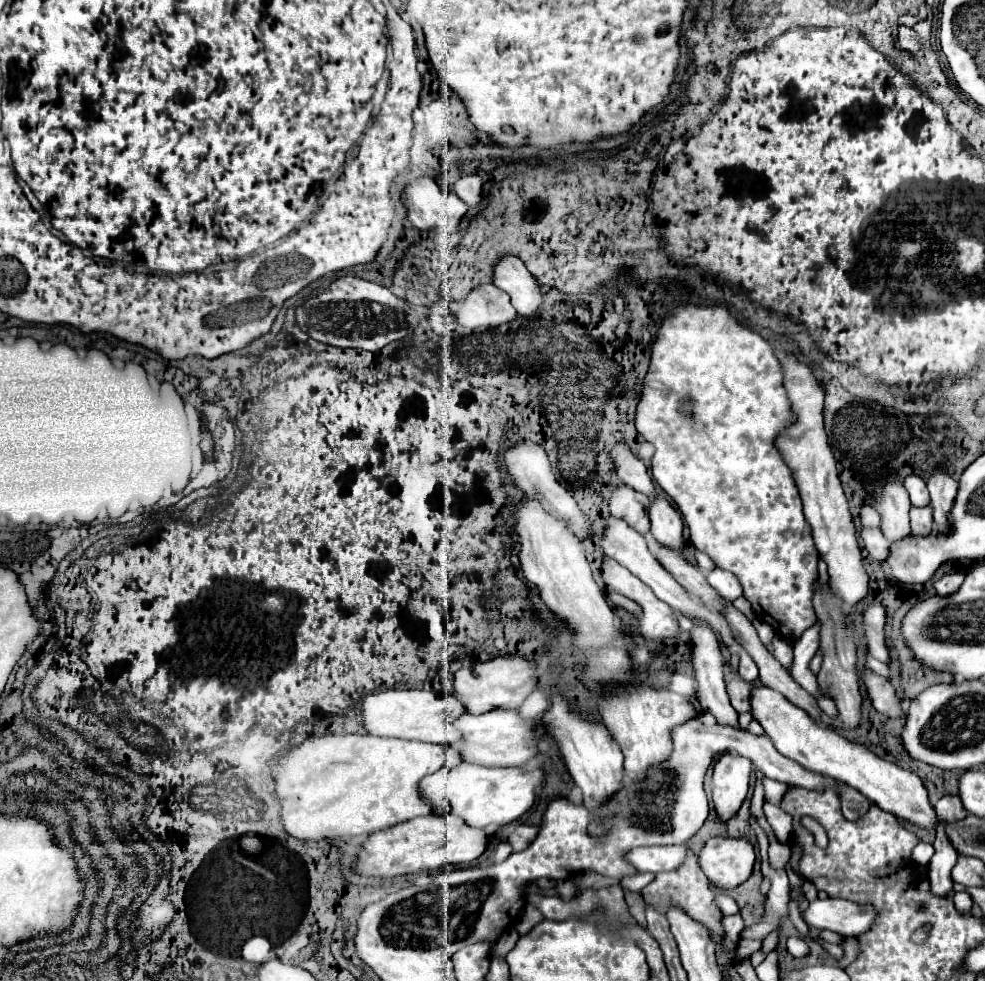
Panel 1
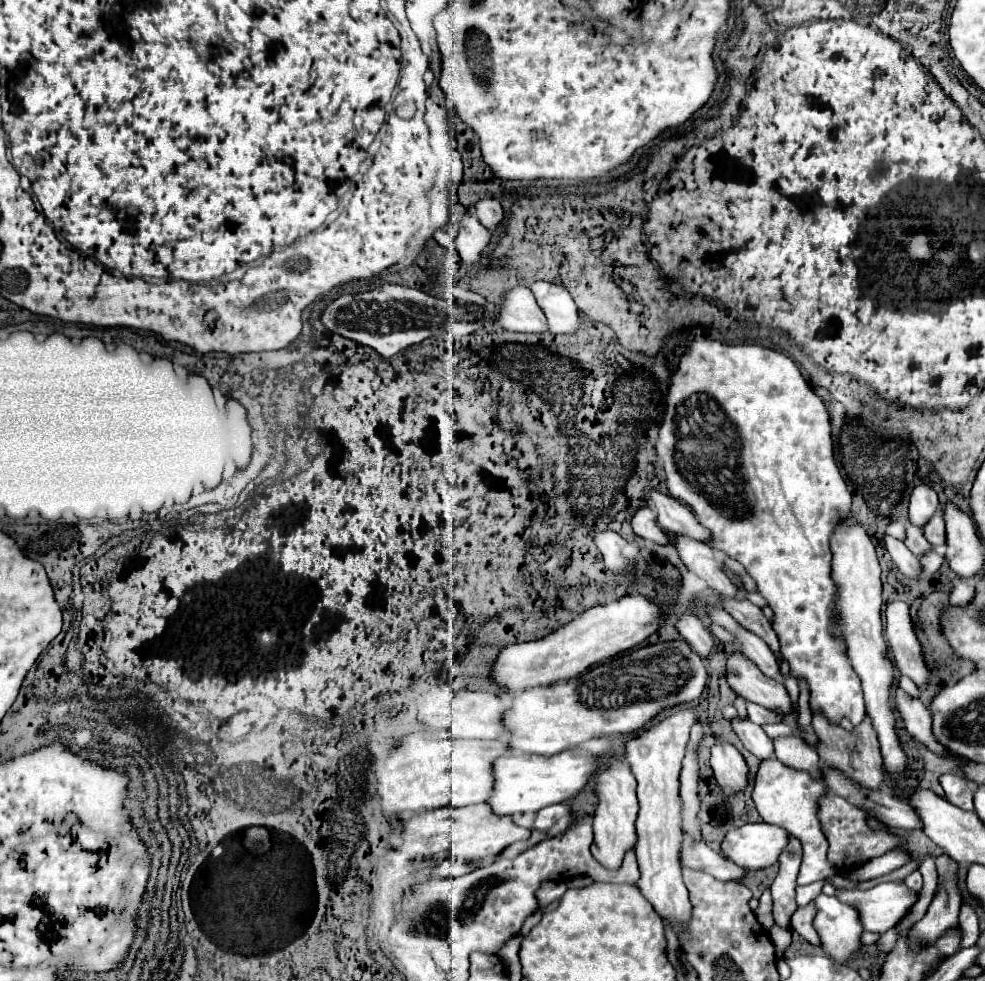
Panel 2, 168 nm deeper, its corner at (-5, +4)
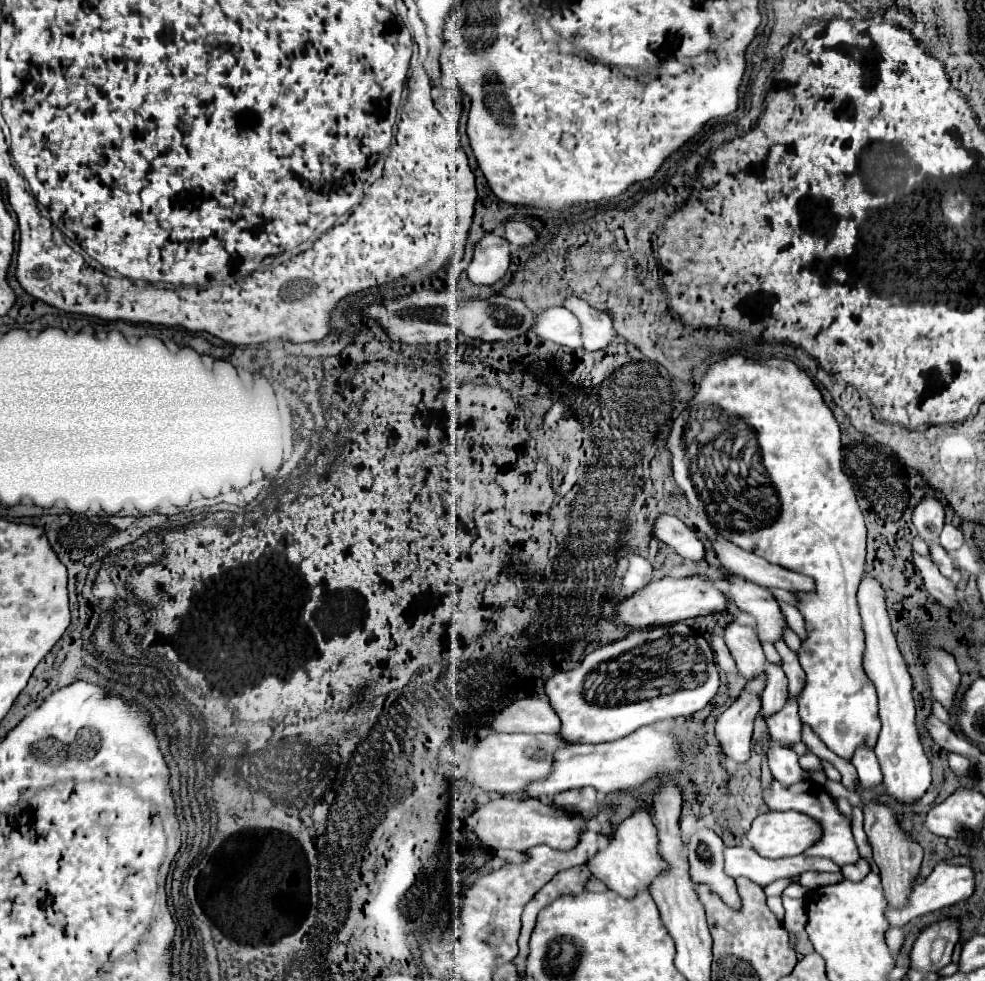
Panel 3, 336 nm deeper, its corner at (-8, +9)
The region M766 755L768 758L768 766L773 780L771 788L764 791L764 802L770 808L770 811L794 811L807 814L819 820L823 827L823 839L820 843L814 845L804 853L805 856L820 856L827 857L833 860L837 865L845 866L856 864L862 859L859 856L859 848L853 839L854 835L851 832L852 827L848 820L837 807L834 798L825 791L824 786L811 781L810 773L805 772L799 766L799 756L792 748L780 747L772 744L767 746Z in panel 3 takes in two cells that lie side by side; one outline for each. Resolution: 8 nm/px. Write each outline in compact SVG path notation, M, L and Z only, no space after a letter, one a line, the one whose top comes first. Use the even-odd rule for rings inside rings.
M772 744L767 746L768 766L773 779L784 788L794 787L798 783L811 781L810 773L799 766L799 756L792 748Z
M775 779L772 780L771 788L768 791L764 791L764 802L770 808L770 811L794 811L807 814L819 820L819 823L823 827L823 839L820 843L814 845L804 853L805 856L820 856L827 857L827 859L833 860L837 865L845 866L856 864L862 859L859 856L859 848L853 839L854 835L851 832L852 827L850 820L848 820L837 807L834 798L832 798L828 792L825 791L824 786L816 784L815 781L804 781L798 783L794 787L784 788L779 785L779 782Z

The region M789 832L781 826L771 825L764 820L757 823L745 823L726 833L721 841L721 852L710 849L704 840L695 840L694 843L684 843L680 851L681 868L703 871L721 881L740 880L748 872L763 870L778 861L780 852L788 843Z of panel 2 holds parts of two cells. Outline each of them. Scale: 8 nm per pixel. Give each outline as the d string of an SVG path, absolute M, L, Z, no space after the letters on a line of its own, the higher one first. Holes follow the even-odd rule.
M764 820L745 823L726 833L721 854L748 872L763 870L778 861L788 843L789 832Z
M704 840L684 843L680 851L681 868L703 871L721 881L740 880L748 871L729 861L723 854L710 849Z

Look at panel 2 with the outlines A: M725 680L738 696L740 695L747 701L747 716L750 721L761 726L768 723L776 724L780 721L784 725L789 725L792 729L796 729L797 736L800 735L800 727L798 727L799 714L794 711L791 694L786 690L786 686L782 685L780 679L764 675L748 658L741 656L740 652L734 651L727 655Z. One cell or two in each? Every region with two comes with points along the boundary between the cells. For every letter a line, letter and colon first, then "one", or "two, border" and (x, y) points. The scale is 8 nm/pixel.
A: two, border (747, 702), (755, 702), (773, 711), (779, 720)

